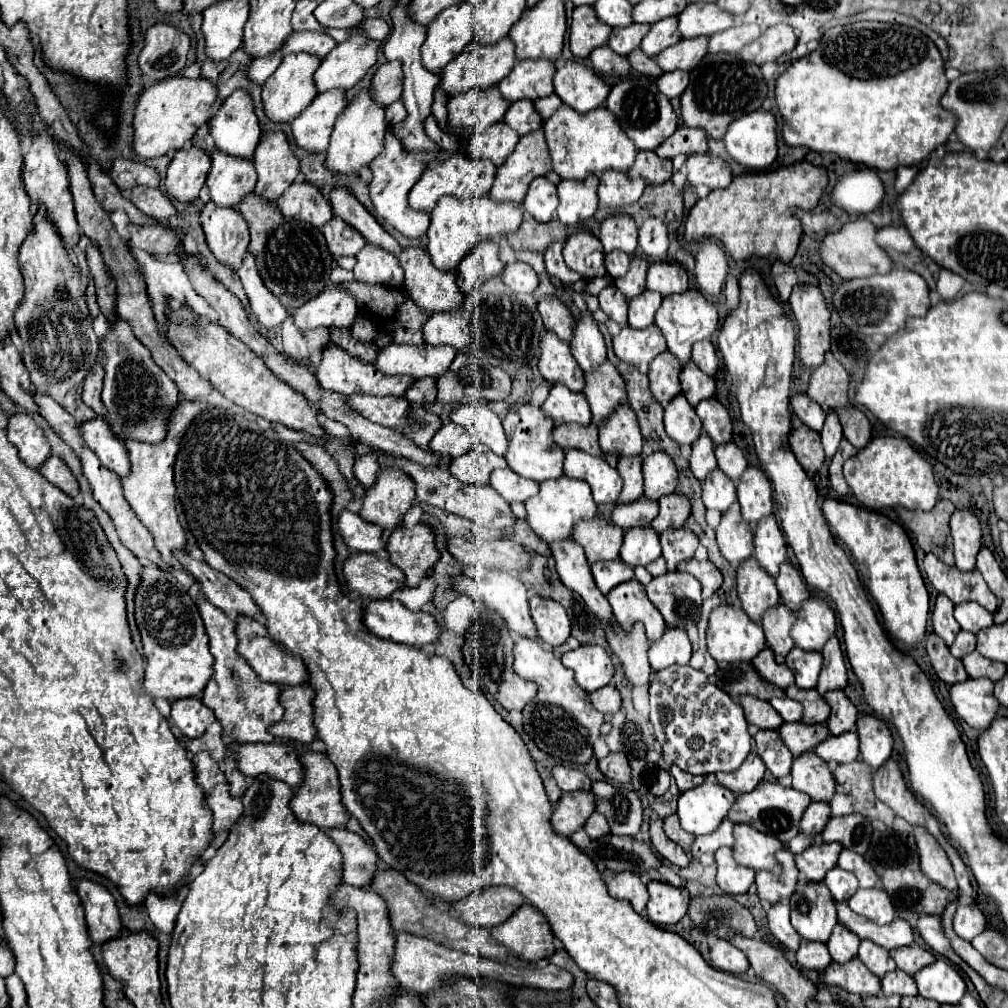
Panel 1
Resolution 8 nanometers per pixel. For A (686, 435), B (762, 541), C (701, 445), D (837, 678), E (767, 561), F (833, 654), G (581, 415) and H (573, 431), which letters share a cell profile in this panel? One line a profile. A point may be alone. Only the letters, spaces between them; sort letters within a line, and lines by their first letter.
A
B E
C
D F
G
H

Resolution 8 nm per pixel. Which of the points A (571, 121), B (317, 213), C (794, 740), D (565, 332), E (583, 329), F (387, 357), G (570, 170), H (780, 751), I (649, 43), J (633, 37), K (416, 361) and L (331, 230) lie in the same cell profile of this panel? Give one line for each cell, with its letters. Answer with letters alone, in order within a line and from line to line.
A G
B
C
D
E
F K
H
I
J
L

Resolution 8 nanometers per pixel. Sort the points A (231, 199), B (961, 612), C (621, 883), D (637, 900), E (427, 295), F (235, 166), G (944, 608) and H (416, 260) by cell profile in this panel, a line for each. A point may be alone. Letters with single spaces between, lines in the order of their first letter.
A F
B
C D
E H
G

